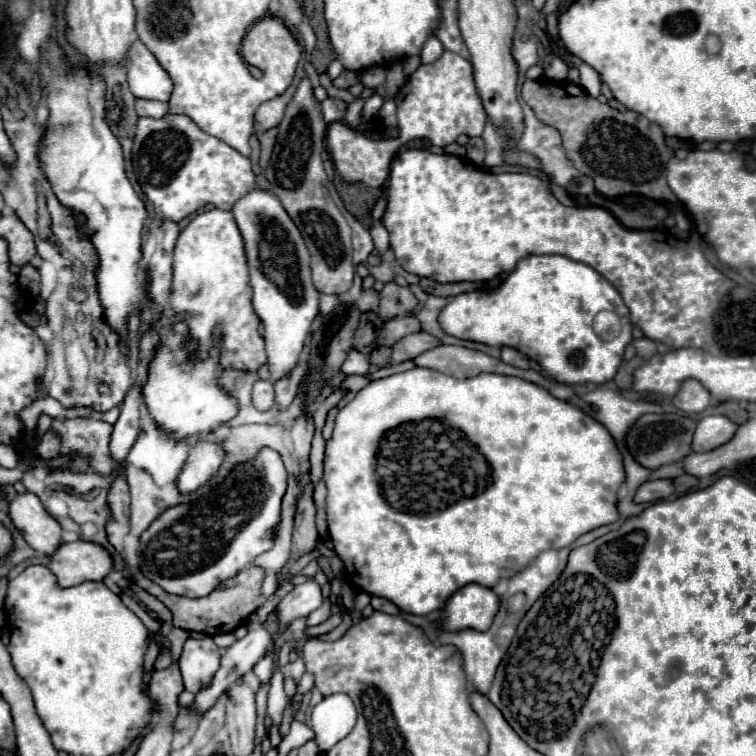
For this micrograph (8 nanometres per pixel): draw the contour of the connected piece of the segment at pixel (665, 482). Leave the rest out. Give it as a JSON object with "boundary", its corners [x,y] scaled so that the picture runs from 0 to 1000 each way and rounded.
{"boundary":[[[869,634],[869,636],[853,636],[837,663],[840,665],[866,665],[872,660],[882,660],[890,652],[890,639],[885,634]]]}

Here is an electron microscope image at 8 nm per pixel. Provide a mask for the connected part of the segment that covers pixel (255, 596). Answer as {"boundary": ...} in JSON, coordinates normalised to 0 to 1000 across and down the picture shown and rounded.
{"boundary":[[[327,750],[327,753],[316,755],[311,763],[295,769],[284,782],[279,782],[279,787],[263,790],[263,792],[245,792],[245,790],[237,790],[237,787],[224,787],[224,784],[213,782],[213,776],[208,776],[202,769],[194,769],[189,761],[181,761],[179,771],[189,782],[208,790],[226,808],[229,829],[237,829],[237,832],[245,832],[245,835],[263,835],[263,837],[271,837],[271,840],[287,840],[287,837],[311,835],[313,827],[321,827],[327,821],[327,816],[335,808],[340,808],[348,761],[351,761],[351,755],[345,755],[343,750]]]}

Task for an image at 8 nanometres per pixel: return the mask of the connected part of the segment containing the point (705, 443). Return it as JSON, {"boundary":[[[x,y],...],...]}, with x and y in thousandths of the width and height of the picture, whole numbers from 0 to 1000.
{"boundary":[[[959,549],[930,552],[919,565],[914,594],[922,599],[940,597],[943,591],[951,591],[954,586],[962,586],[970,578],[972,567],[975,562],[967,560]]]}

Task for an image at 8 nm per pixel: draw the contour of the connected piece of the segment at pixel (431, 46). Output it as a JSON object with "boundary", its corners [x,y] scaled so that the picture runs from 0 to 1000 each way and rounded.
{"boundary":[[[567,49],[565,54],[562,54],[562,62],[560,62],[560,67],[557,67],[557,83],[573,83],[573,81],[578,81],[581,75],[586,73],[586,60],[583,60],[583,54],[578,52],[578,49]]]}

